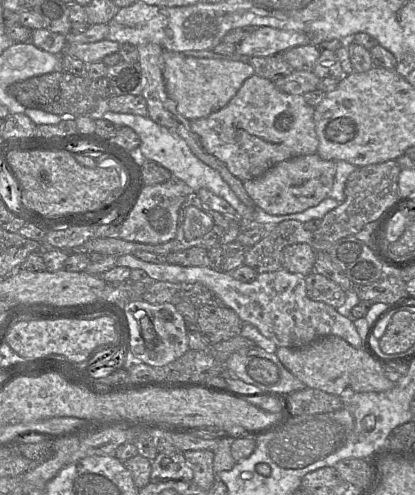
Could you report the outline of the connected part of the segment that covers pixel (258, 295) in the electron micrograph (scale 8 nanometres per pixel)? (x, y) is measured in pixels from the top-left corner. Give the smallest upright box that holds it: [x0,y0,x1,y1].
[116,254,361,348]

